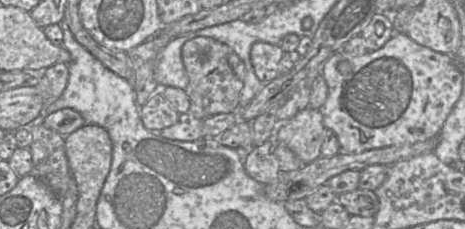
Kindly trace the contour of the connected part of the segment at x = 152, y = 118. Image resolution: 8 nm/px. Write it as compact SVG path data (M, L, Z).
M158 90L139 109L144 127L151 131L161 131L179 121L180 114Z

